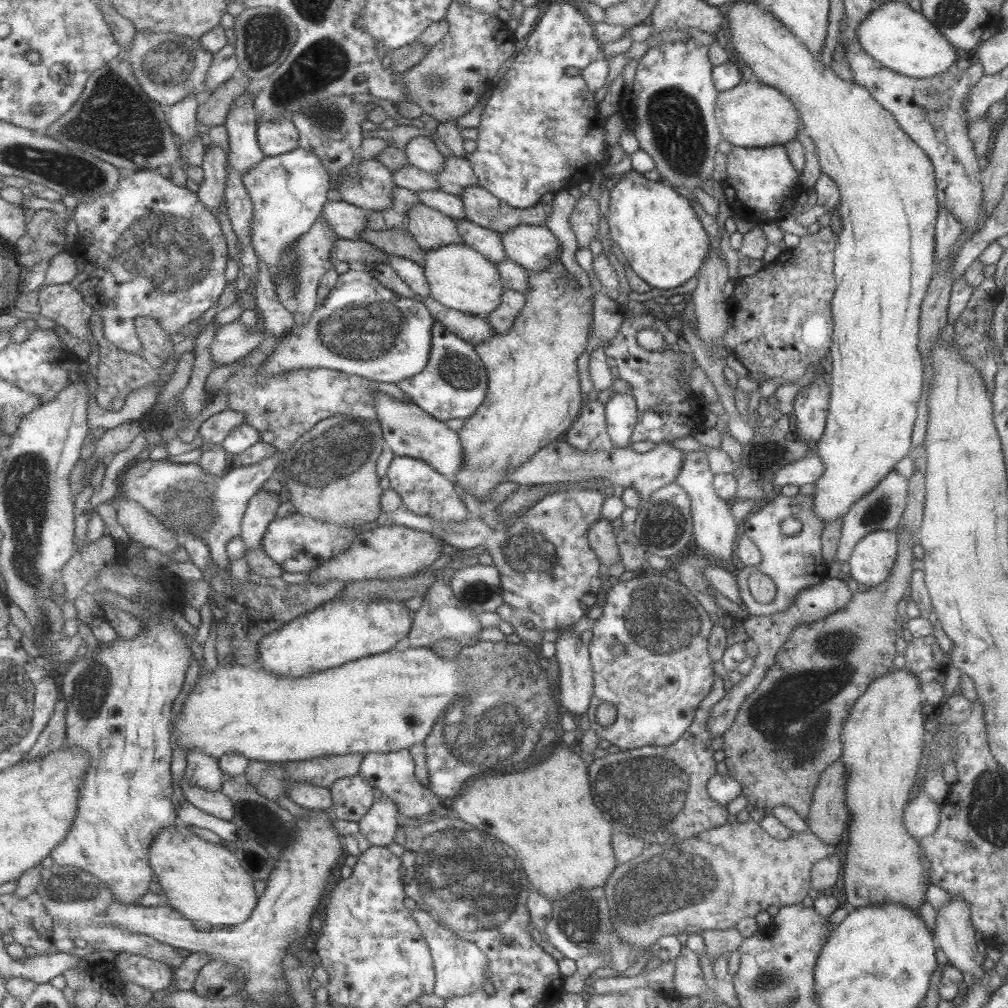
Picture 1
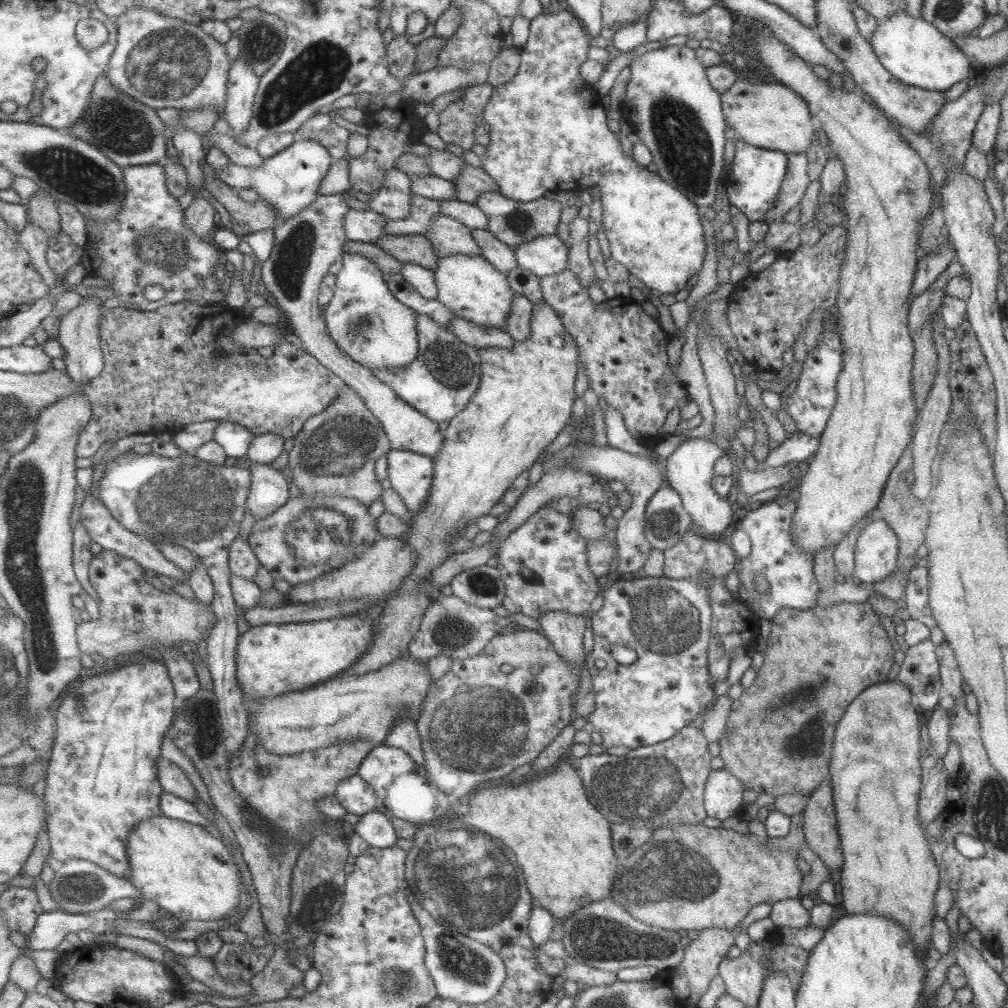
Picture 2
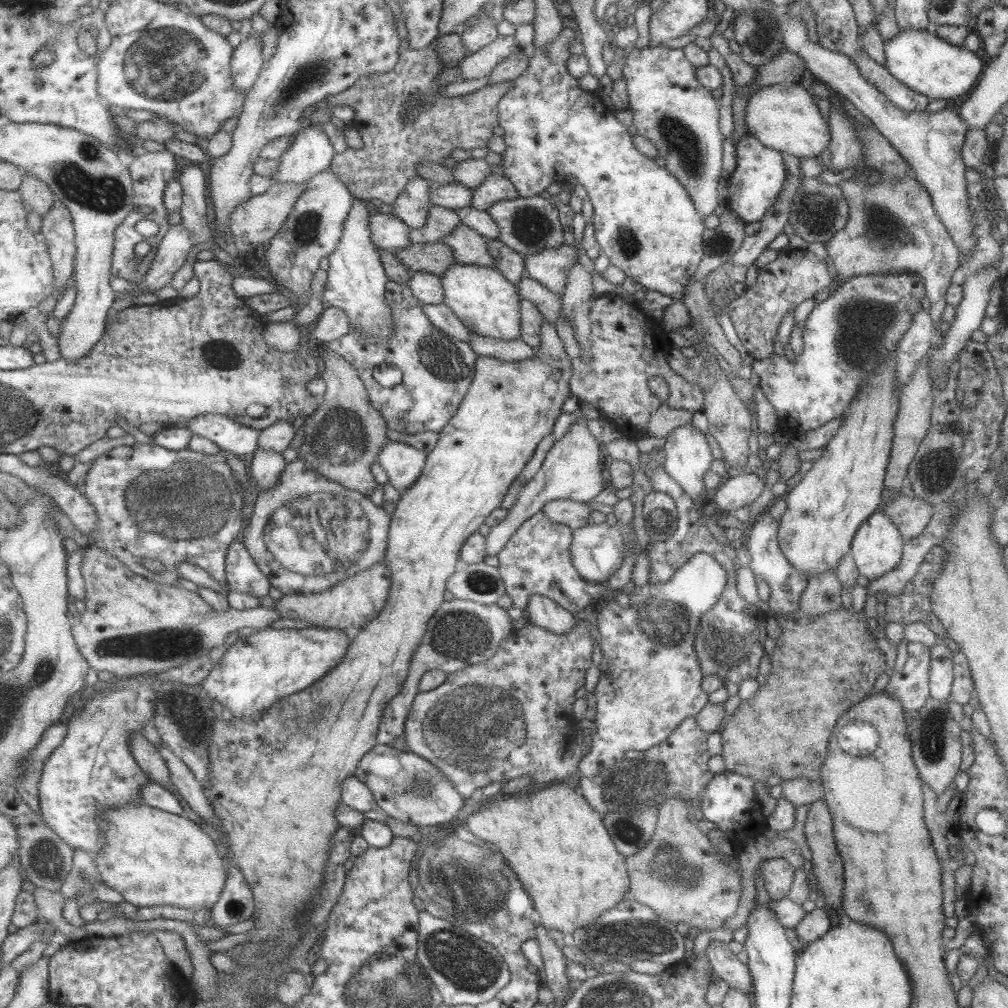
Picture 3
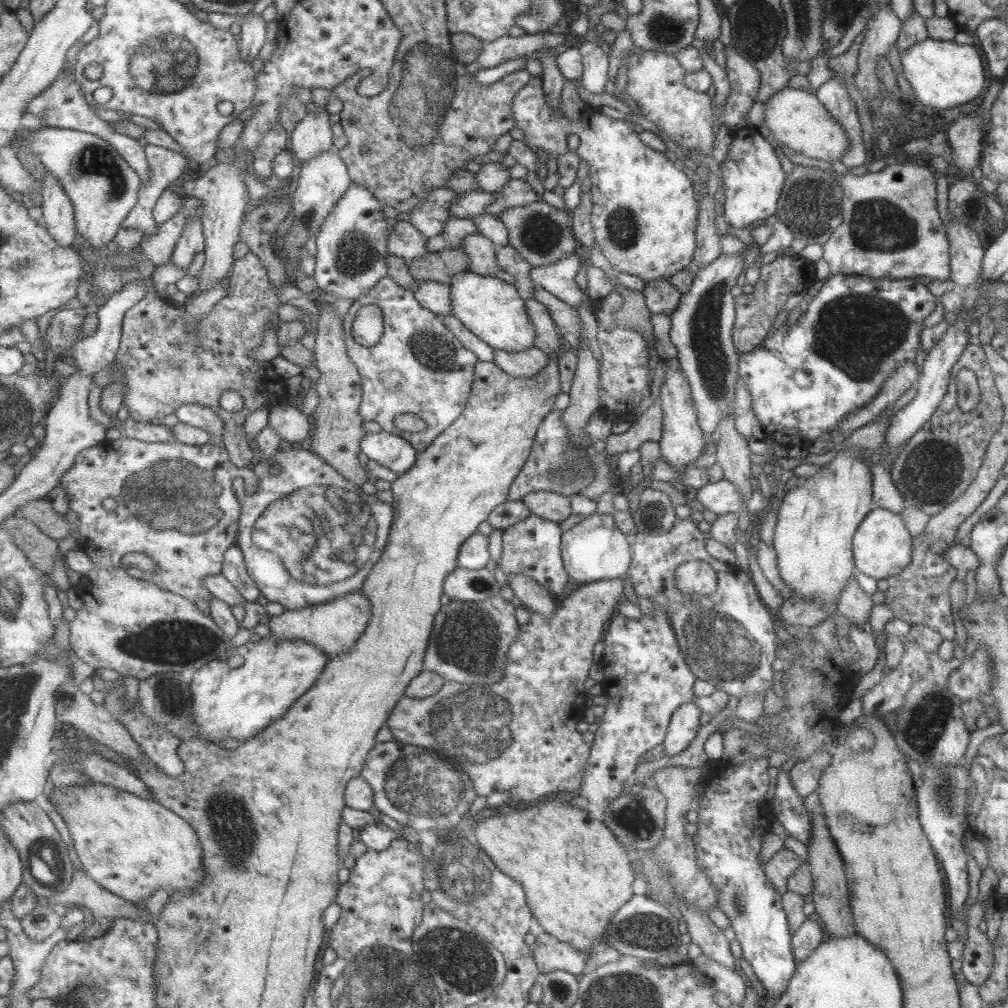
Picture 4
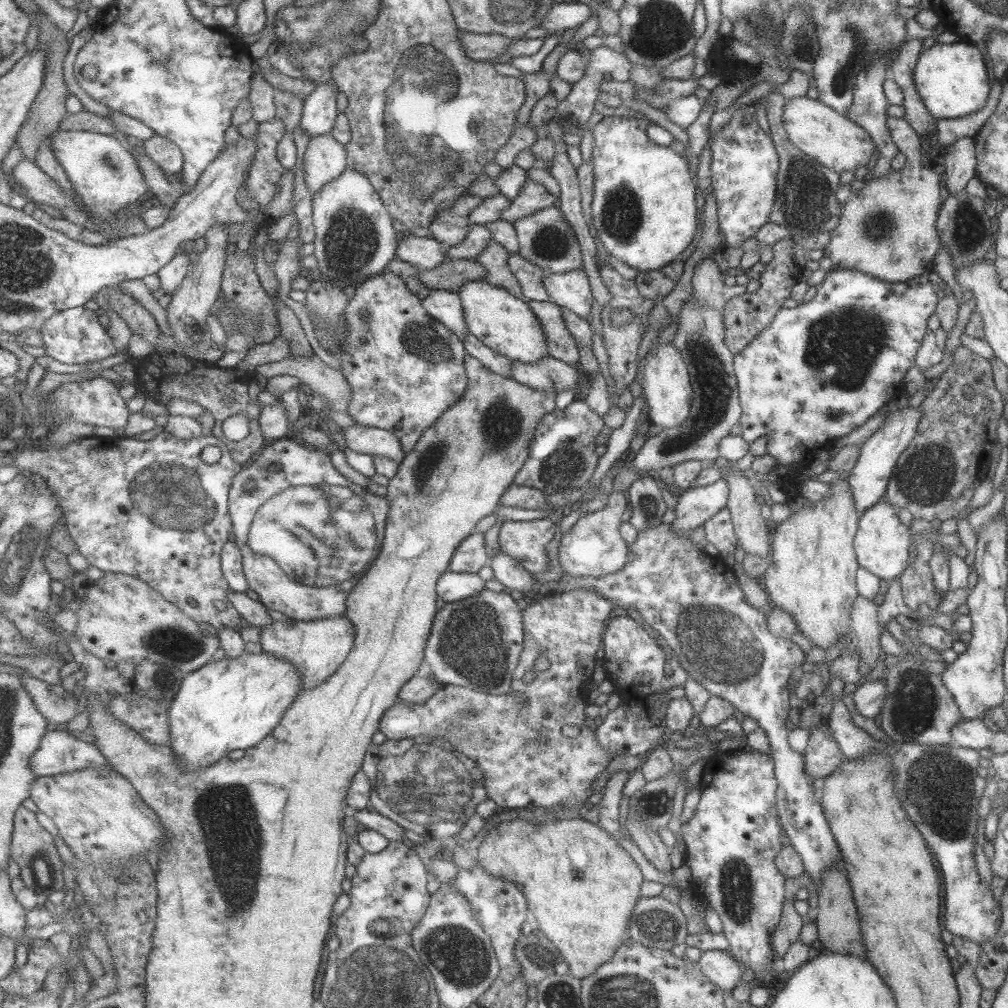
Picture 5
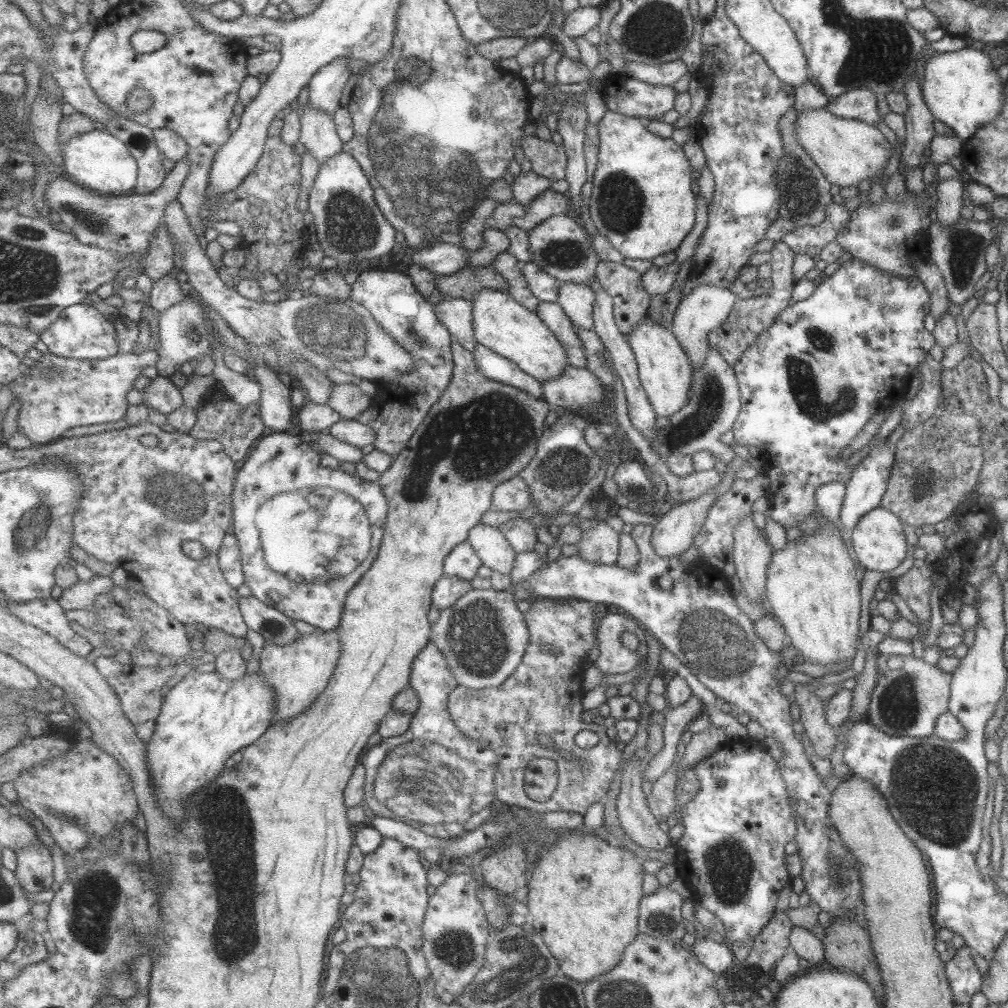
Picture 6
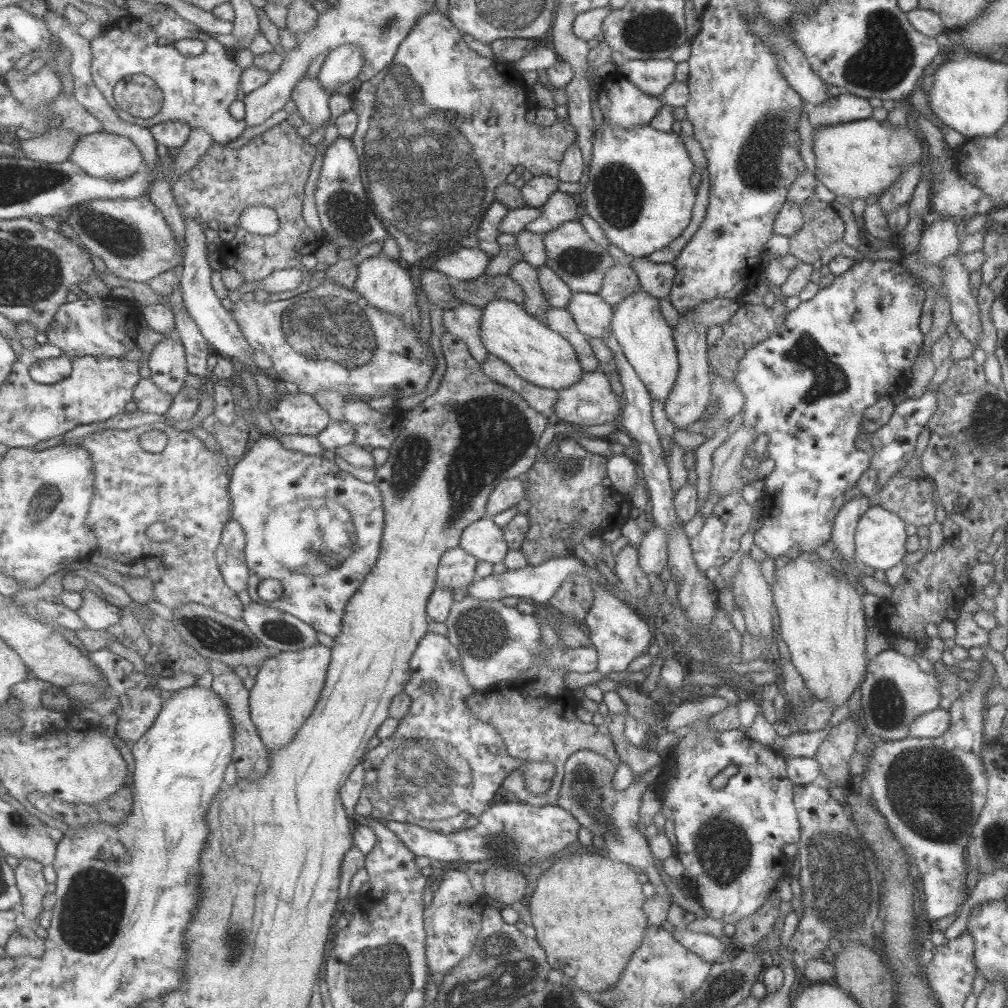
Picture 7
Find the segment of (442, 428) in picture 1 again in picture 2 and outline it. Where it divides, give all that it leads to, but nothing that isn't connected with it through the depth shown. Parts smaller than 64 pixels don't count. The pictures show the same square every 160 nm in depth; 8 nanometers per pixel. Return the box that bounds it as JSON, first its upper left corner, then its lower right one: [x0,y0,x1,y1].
[262,194,444,456]

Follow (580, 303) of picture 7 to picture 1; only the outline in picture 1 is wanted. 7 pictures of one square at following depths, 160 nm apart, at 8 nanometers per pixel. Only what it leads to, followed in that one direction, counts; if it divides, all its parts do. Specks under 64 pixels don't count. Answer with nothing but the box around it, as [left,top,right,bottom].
[502,224,564,272]

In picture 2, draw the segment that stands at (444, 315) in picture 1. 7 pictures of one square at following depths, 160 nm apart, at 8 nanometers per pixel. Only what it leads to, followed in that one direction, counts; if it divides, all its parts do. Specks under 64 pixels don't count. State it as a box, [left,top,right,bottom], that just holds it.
[448,318,517,350]

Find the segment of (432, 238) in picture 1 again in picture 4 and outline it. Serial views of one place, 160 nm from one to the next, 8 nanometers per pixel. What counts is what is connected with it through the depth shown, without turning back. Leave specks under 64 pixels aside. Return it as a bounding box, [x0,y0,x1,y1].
[462,233,517,285]

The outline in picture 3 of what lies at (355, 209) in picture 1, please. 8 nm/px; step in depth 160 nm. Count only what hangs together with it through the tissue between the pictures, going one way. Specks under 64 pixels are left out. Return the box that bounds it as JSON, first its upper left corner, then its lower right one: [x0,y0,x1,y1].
[369,211,413,252]

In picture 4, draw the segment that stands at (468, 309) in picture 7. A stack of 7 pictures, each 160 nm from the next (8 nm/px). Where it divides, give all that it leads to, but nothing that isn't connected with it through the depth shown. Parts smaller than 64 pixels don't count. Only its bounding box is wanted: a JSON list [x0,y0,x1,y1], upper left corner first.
[416,280,454,318]

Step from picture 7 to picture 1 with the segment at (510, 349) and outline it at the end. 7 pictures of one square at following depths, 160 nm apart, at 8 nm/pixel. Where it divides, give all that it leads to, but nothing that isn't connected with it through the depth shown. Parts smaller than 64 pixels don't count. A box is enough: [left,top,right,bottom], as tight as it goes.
[425,243,505,319]

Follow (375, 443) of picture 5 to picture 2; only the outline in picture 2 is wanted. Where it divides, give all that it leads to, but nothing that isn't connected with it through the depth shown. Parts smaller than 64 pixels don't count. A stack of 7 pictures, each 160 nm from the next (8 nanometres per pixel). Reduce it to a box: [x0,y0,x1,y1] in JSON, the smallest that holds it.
[388,449,436,513]

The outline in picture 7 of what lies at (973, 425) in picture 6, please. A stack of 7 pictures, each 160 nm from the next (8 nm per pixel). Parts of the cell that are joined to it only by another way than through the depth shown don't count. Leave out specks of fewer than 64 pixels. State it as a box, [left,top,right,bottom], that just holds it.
[877,456,935,526]

